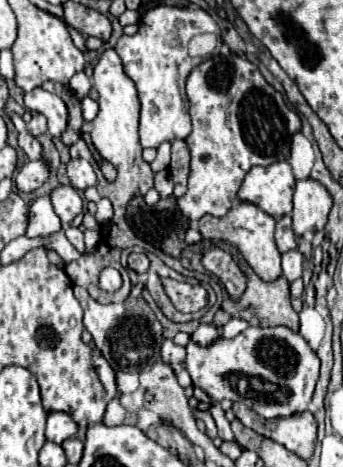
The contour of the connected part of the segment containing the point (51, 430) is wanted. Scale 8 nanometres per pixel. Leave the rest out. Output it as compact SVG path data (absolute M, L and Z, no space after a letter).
M50 412L46 424L46 438L50 442L62 444L68 438L74 438L78 432L78 424L66 412Z

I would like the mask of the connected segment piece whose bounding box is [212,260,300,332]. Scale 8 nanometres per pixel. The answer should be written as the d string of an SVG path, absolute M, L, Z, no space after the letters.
M238 260L238 264L244 270L244 274L248 276L248 288L246 288L246 292L244 292L244 296L242 296L240 302L222 302L222 306L216 312L212 324L216 328L222 328L228 320L242 318L242 320L250 322L252 326L254 324L258 324L262 328L288 326L292 332L298 332L300 330L300 324L298 324L298 314L294 312L294 308L290 304L290 284L288 284L288 280L284 276L280 276L280 280L276 280L276 282L262 282L244 260Z

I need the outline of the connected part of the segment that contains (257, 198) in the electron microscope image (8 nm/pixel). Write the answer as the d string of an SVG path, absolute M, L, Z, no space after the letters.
M288 162L270 164L266 168L256 166L244 178L244 184L238 190L238 200L256 204L260 210L278 220L292 212L294 184L296 180Z

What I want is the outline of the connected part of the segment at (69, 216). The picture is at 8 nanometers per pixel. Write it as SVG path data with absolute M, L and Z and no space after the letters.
M70 184L66 186L58 186L50 192L50 200L52 200L52 206L54 206L54 212L58 214L58 218L62 220L62 224L70 224L84 208L84 202L78 194L78 190Z

